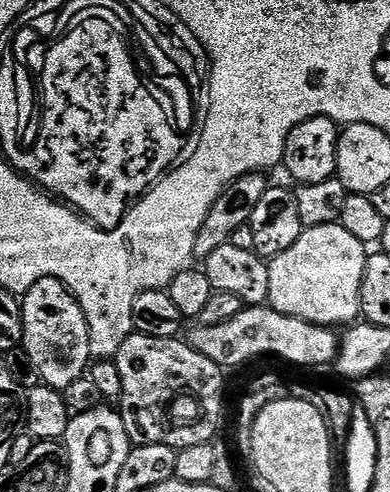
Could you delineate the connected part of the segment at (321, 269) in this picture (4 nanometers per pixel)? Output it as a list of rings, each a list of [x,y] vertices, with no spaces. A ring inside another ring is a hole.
[[[337,223],[304,229],[289,251],[270,258],[267,296],[270,308],[314,325],[350,326],[361,313],[361,279],[368,256],[368,246],[353,239],[353,235]]]

